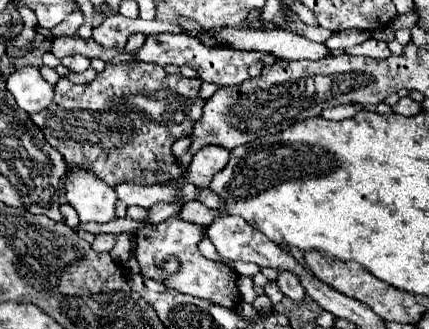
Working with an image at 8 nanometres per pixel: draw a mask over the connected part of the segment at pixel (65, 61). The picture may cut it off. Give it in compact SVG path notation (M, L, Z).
M76 54L74 58L62 58L62 66L66 66L70 72L84 72L90 66L90 60Z

